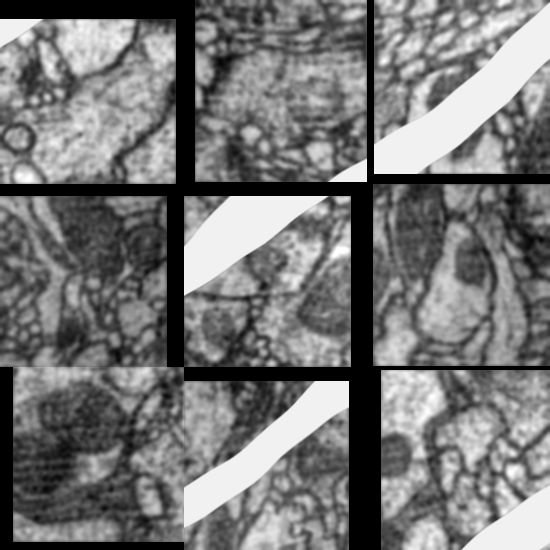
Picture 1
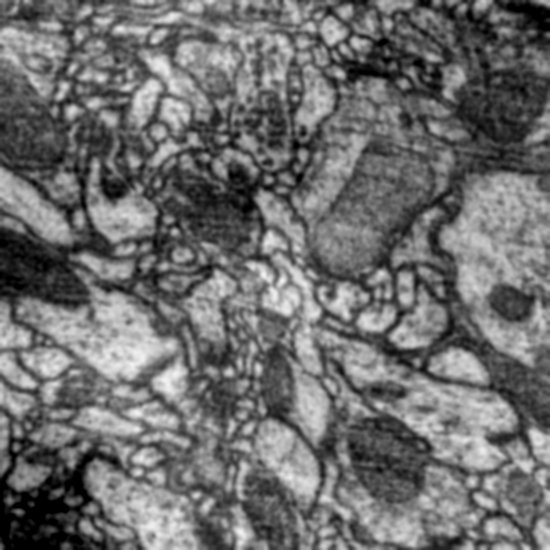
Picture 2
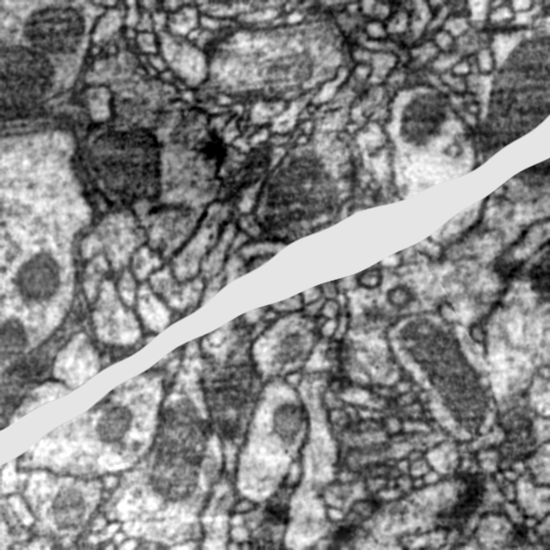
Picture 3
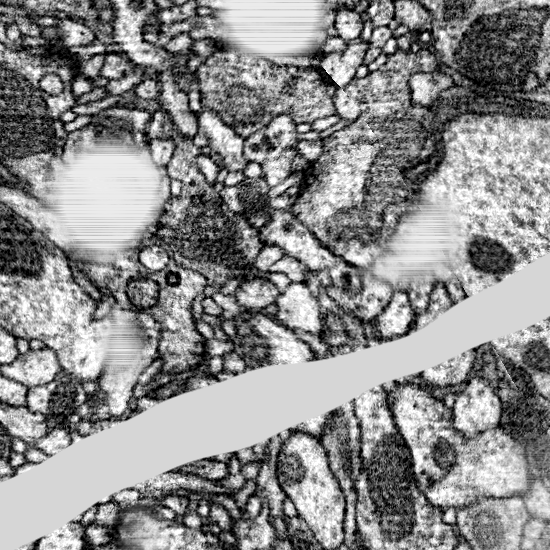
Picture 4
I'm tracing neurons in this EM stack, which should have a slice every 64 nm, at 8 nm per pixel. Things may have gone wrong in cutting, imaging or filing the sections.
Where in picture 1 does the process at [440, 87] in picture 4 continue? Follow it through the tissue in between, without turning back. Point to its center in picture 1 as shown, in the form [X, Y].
[146, 491]

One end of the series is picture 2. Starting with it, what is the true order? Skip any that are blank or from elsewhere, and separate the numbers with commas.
2, 4, 3, 1

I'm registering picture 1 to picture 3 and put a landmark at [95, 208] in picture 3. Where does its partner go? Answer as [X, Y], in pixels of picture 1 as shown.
[447, 395]

